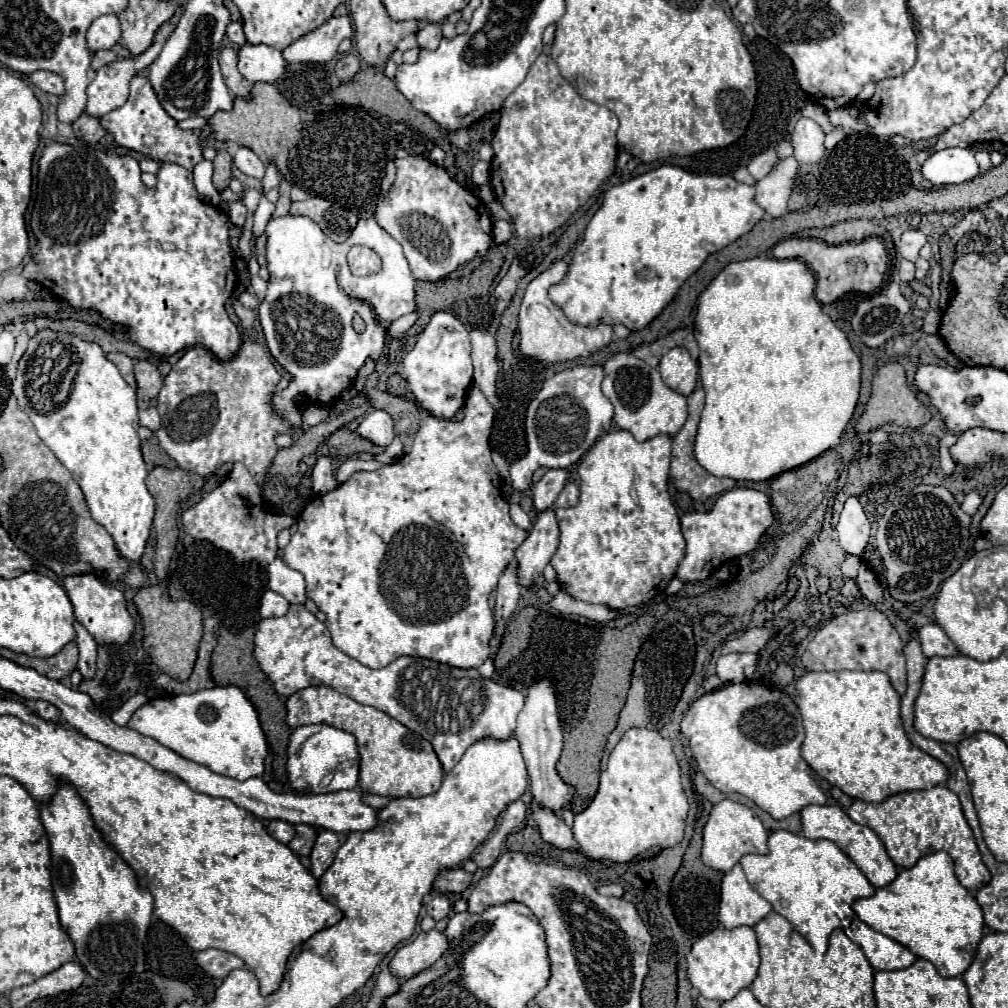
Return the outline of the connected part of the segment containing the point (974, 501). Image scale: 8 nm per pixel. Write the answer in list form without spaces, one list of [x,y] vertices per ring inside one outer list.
[[[970,492],[970,494],[966,494],[966,498],[964,498],[964,502],[960,504],[962,508],[964,508],[964,512],[968,512],[970,516],[972,514],[976,514],[976,510],[978,510],[978,506],[982,504],[982,496],[980,494],[976,494],[976,492]]]

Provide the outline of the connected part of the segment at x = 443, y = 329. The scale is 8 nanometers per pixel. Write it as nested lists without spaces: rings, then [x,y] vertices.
[[[434,312],[428,326],[420,332],[416,346],[404,358],[402,374],[414,394],[414,400],[440,418],[452,418],[462,408],[466,390],[472,384],[470,336],[460,320],[448,312]]]

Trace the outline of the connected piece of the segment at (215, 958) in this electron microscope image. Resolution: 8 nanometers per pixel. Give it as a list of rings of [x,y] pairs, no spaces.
[[[214,948],[198,952],[196,962],[198,962],[210,976],[220,978],[220,980],[222,980],[224,976],[228,976],[230,970],[234,970],[234,968],[244,968],[244,962],[242,962],[238,956],[234,956],[234,954],[230,954],[230,952],[224,952],[224,950],[214,950]]]

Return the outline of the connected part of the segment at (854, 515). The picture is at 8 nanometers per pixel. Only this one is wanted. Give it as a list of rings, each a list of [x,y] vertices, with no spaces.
[[[850,496],[844,502],[844,510],[840,514],[836,532],[840,546],[850,555],[862,557],[868,538],[870,538],[871,524],[856,496]]]

